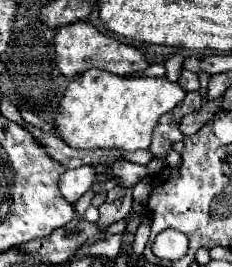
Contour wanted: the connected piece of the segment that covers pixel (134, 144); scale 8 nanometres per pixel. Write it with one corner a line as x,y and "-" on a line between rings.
89,69
67,85
59,103
59,113
55,115
55,129
73,149
149,149
157,119
173,111
183,97
185,89
165,77
125,79
107,71

